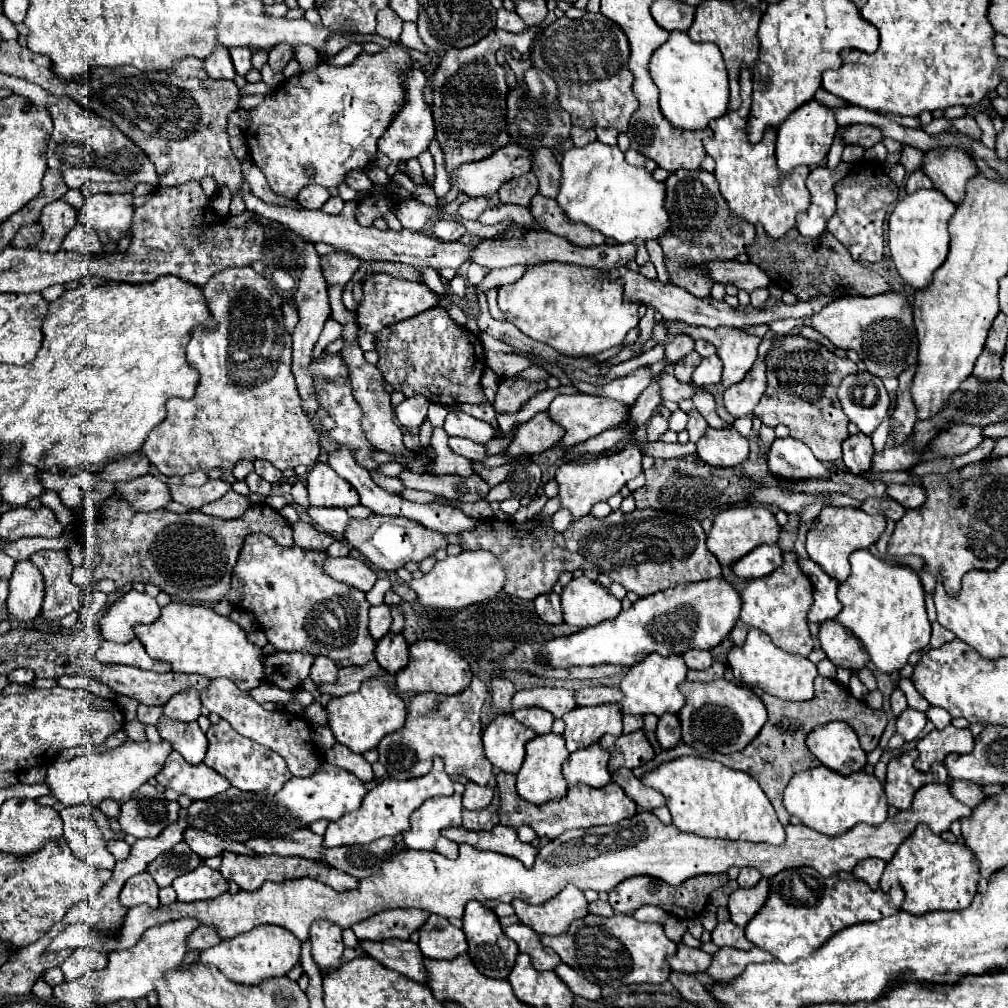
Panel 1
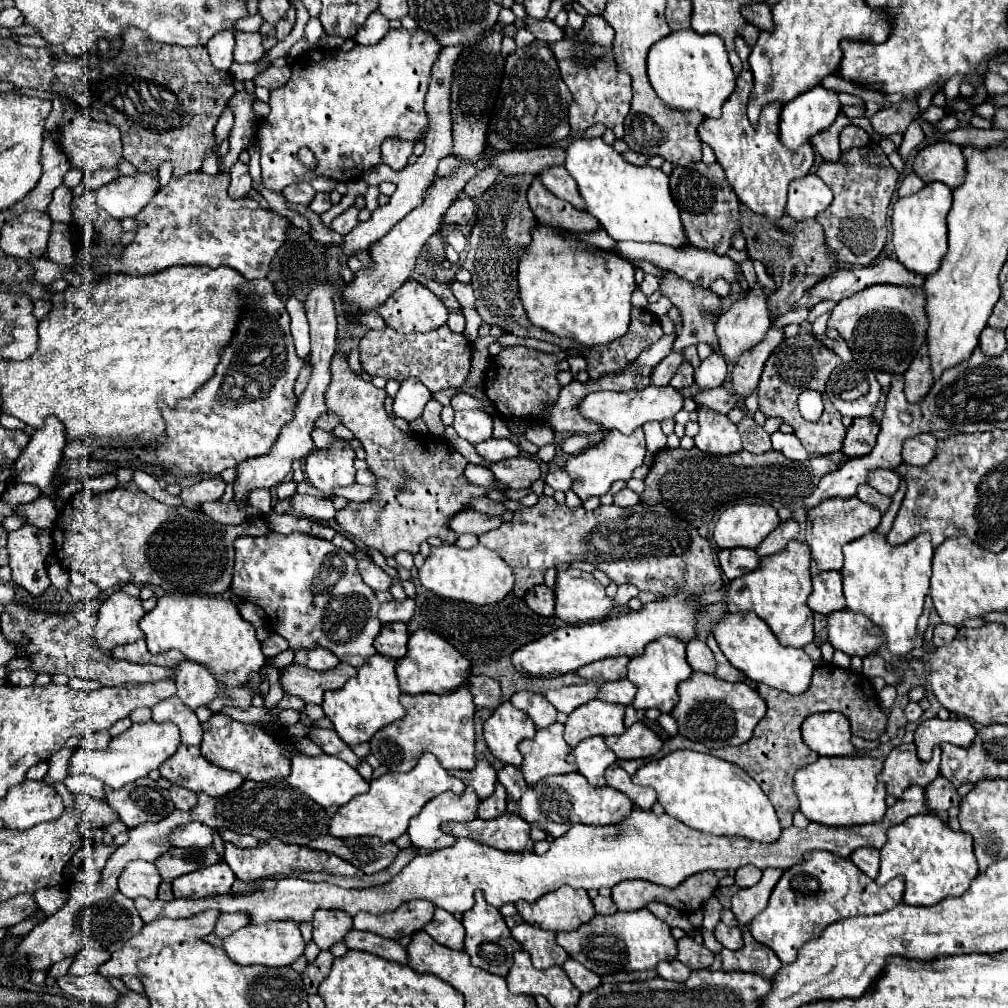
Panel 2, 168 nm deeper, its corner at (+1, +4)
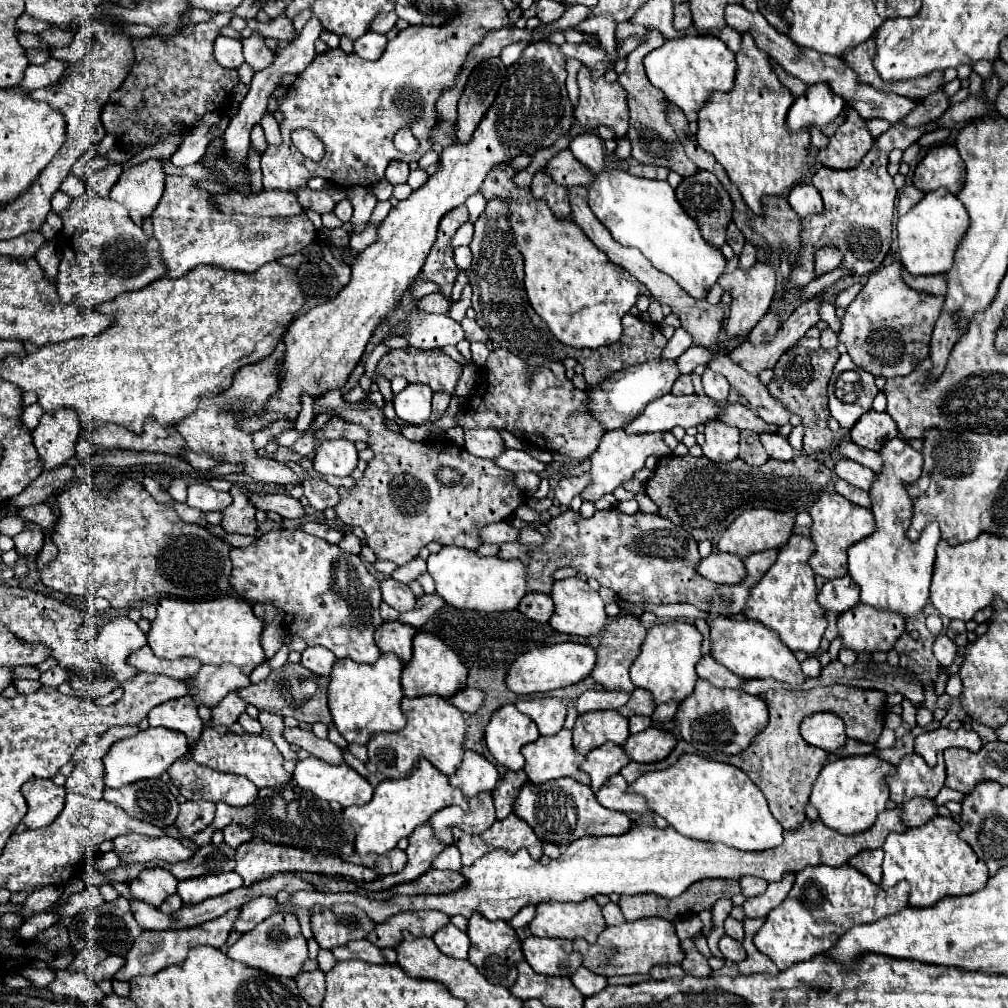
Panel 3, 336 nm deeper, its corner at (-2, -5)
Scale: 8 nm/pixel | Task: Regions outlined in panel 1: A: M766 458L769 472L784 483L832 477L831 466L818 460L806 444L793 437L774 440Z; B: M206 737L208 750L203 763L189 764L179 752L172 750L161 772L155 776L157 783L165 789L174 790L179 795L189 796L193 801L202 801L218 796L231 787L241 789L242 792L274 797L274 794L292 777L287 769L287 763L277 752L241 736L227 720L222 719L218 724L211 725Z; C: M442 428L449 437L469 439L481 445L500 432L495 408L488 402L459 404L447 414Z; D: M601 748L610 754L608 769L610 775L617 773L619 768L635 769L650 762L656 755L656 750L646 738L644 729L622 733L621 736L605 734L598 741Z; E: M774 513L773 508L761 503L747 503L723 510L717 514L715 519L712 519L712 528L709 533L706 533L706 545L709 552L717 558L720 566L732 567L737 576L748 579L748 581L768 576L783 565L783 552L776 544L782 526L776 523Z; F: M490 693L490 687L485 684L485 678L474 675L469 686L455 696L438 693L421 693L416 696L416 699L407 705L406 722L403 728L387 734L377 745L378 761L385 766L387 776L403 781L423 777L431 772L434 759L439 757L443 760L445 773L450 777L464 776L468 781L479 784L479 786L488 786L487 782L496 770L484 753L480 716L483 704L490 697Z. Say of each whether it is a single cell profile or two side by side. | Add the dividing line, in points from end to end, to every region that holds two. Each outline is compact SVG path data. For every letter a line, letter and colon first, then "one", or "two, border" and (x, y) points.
A: one
B: two, border (203, 763), (220, 773), (232, 786)
C: two, border (457, 408), (487, 421), (496, 432)
D: one
E: two, border (775, 543), (764, 543), (755, 547), (738, 559), (732, 566)
F: one

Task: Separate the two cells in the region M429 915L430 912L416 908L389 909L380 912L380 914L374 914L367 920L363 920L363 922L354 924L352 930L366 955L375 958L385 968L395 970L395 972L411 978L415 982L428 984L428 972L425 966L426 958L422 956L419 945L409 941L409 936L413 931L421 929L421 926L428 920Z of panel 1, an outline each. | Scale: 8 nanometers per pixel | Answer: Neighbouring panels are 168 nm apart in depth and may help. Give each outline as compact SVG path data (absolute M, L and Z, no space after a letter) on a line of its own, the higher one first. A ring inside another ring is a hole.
M416 908L389 909L354 924L352 930L359 941L390 938L407 941L410 940L409 936L413 931L421 929L429 915L430 912Z
M390 938L380 941L359 941L359 945L366 955L375 958L385 968L395 970L415 982L428 984L426 958L422 956L417 943Z

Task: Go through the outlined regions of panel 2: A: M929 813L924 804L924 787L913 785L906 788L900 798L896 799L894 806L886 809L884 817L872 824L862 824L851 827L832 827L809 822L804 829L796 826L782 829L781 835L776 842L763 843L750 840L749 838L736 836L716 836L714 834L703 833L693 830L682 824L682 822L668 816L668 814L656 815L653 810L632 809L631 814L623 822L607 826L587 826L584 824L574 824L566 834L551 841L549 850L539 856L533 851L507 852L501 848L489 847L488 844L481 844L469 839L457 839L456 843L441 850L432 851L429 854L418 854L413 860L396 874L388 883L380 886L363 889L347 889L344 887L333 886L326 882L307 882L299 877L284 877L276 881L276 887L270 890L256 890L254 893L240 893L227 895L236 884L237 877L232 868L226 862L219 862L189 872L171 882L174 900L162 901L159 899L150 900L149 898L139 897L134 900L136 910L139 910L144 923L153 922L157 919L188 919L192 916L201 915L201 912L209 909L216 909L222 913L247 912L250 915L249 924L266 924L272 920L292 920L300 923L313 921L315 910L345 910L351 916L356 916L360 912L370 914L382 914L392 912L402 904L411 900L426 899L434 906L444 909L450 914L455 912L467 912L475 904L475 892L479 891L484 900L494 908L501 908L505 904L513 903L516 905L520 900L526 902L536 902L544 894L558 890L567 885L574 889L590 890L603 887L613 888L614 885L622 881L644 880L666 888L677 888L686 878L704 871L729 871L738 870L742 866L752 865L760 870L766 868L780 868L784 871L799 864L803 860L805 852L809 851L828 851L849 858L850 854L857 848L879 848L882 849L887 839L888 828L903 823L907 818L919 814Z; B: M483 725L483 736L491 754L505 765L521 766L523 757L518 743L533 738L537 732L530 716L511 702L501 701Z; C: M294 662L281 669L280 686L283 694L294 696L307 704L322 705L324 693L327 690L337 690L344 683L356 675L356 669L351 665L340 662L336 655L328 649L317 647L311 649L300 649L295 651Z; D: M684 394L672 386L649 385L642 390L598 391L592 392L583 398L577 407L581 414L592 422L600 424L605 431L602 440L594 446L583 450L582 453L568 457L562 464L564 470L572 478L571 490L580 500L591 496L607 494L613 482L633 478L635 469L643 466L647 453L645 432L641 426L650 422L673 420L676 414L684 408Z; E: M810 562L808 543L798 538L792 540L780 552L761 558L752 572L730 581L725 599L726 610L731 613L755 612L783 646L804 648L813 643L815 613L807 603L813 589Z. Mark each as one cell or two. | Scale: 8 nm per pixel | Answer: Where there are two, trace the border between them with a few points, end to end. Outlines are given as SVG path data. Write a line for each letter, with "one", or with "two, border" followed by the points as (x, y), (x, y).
A: two, border (226, 895), (219, 894), (198, 897), (196, 899), (174, 899)
B: one
C: two, border (294, 662), (317, 671), (325, 670), (339, 662)
D: two, border (640, 427), (636, 427), (628, 434), (615, 428), (605, 431)
E: one

